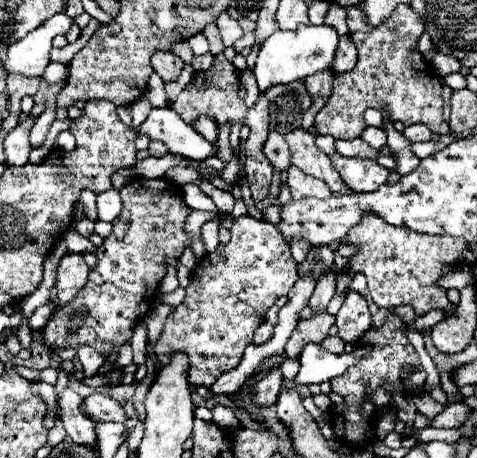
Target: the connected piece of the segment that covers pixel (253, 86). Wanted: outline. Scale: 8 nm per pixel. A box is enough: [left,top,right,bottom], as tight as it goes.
[241,70,259,107]

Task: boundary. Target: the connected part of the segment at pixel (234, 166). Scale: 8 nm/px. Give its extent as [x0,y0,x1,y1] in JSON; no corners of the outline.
[220,153,239,183]

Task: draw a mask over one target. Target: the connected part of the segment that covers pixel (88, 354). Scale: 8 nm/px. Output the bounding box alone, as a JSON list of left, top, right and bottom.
[76,346,106,376]

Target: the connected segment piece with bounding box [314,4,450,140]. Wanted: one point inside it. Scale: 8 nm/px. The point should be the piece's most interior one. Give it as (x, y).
(391, 75)

